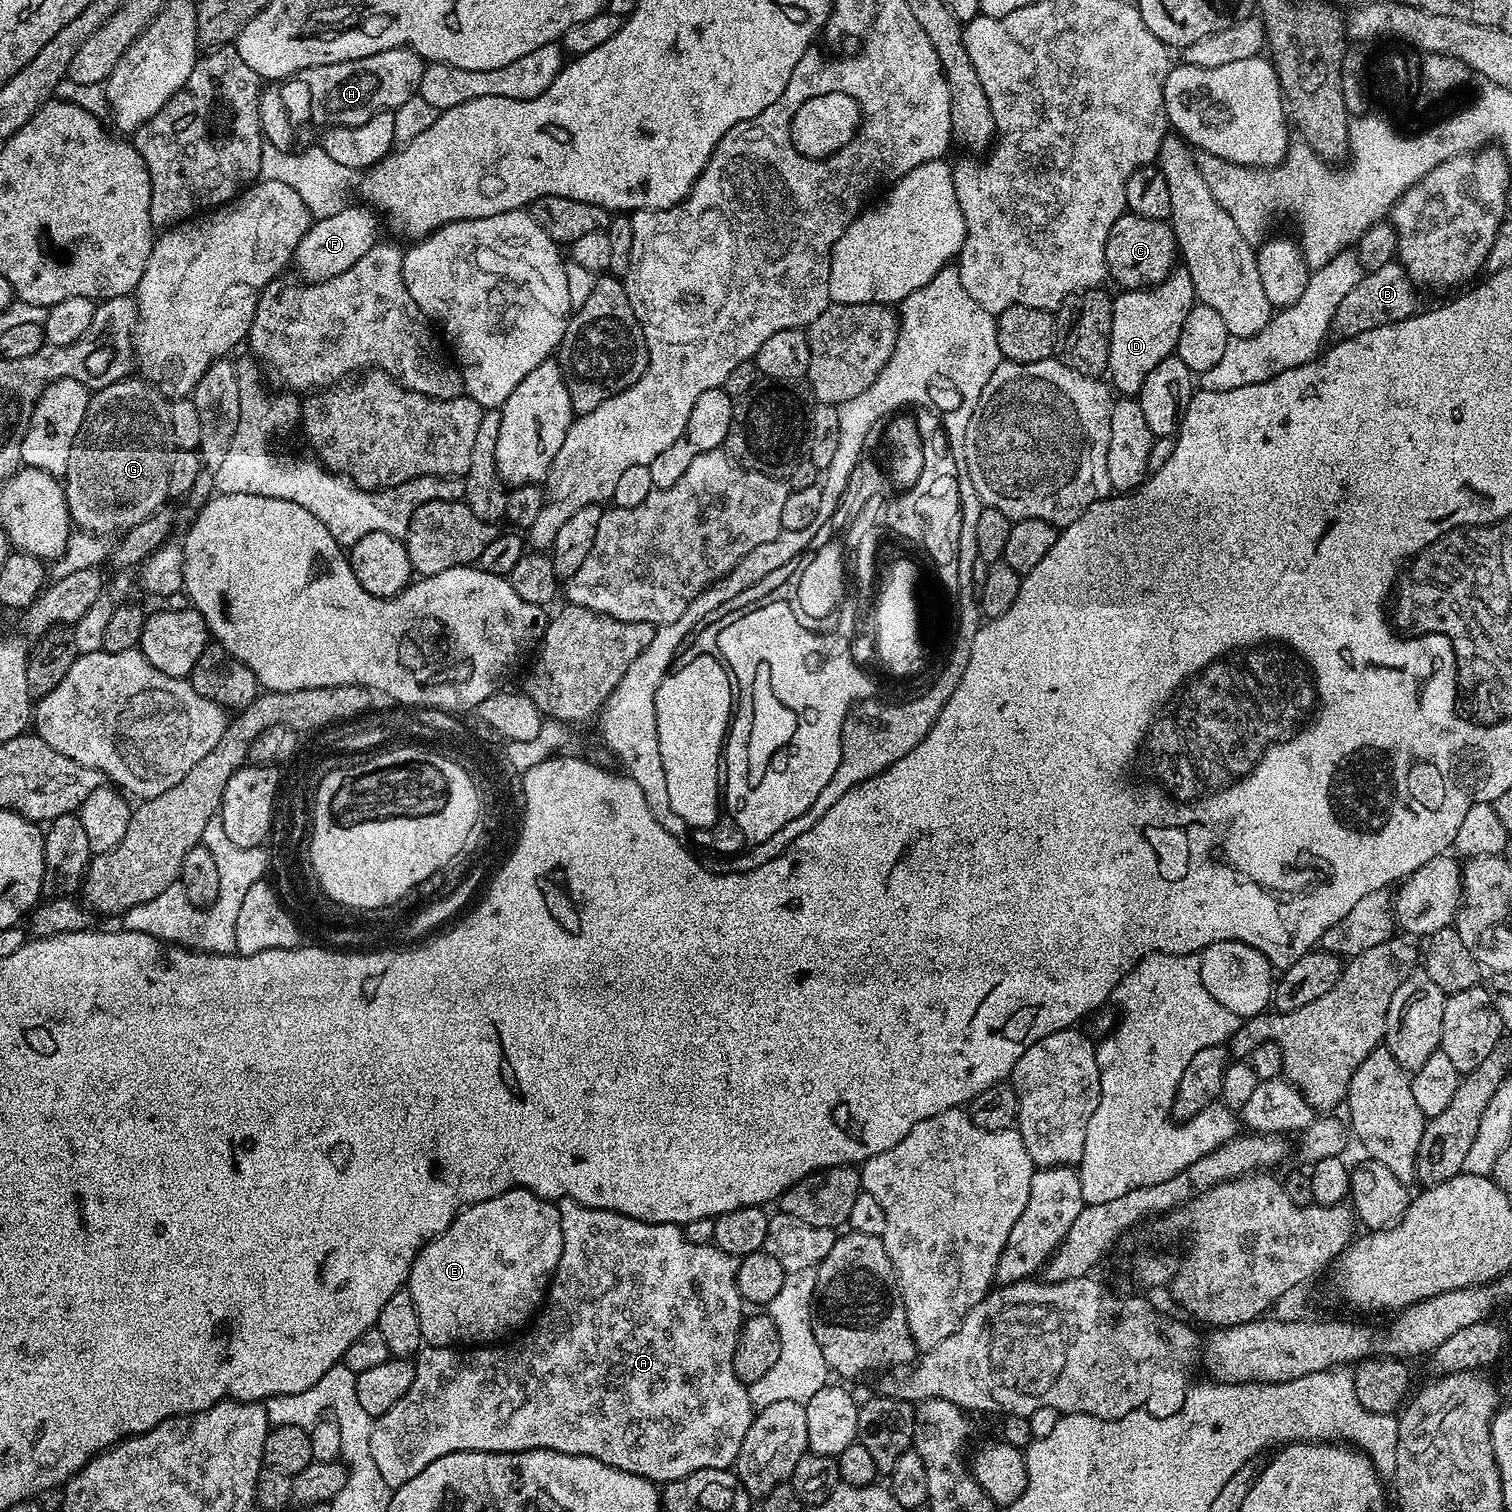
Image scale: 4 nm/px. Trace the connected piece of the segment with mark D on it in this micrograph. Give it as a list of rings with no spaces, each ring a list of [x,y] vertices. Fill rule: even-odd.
[[[1180,266],[1152,288],[1134,288],[1119,294],[1121,296],[1117,295],[1112,301],[1106,376],[1111,387],[1121,397],[1136,398],[1150,370],[1175,353],[1176,343],[1182,334],[1182,322],[1186,322],[1186,314],[1190,314],[1196,300],[1196,291],[1188,269]]]

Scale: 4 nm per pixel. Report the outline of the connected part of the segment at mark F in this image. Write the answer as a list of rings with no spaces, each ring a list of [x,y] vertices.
[[[346,206],[341,212],[316,220],[292,256],[291,267],[301,276],[304,284],[321,284],[330,278],[338,278],[358,262],[378,243],[376,236],[377,215],[367,207],[351,208]]]

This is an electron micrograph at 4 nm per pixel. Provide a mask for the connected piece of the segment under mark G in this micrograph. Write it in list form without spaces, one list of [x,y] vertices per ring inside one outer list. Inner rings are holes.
[[[138,378],[132,379],[105,383],[101,392],[91,393],[82,426],[72,437],[70,462],[62,477],[73,525],[81,533],[91,533],[99,538],[109,538],[115,532],[128,532],[140,522],[146,522],[170,500],[168,487],[174,445],[165,409],[160,409],[166,400],[150,384]]]

